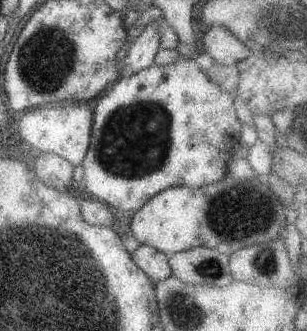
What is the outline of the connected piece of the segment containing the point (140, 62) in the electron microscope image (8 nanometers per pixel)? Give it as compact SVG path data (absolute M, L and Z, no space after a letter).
M159 17L156 21L146 25L140 35L134 38L134 42L130 44L130 49L123 59L124 65L121 65L121 78L128 78L154 64L155 54L159 49L157 25L162 19L163 17Z

